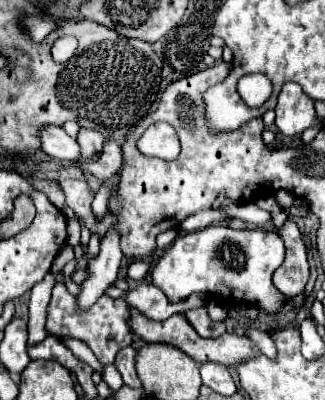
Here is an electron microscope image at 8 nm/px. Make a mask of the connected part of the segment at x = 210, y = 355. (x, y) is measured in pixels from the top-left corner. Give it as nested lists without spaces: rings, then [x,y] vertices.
[[[130,306],[130,330],[138,338],[142,338],[144,342],[168,342],[168,344],[174,344],[180,350],[184,350],[188,356],[192,356],[198,364],[200,362],[222,362],[226,366],[238,366],[240,362],[248,362],[248,360],[254,360],[256,356],[260,356],[258,344],[252,338],[244,336],[244,334],[240,336],[240,334],[234,334],[234,332],[226,332],[220,338],[210,338],[210,340],[206,338],[204,340],[190,326],[190,322],[186,322],[186,316],[184,314],[172,314],[168,320],[156,322],[156,320],[150,320],[144,314],[140,314],[134,306]]]

